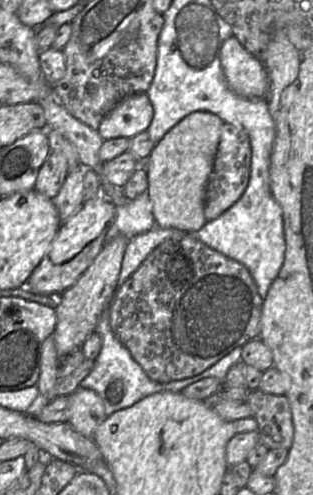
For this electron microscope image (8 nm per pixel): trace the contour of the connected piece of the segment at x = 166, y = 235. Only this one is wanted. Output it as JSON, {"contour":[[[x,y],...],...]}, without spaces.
{"contour":[[[155,226],[149,231],[136,235],[128,240],[116,285],[116,291],[117,288],[120,288],[140,267],[156,247],[168,241],[181,240],[187,234],[189,233],[179,229]]]}

